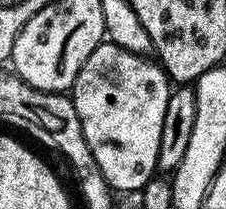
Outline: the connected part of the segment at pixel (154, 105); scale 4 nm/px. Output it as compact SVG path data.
M103 41L80 69L72 88L76 113L80 117L88 149L92 149L92 157L100 173L115 192L141 192L146 182L155 178L160 153L160 129L164 129L164 109L168 109L171 90L172 80L161 63L145 55L128 53L128 49L120 49L109 41Z

